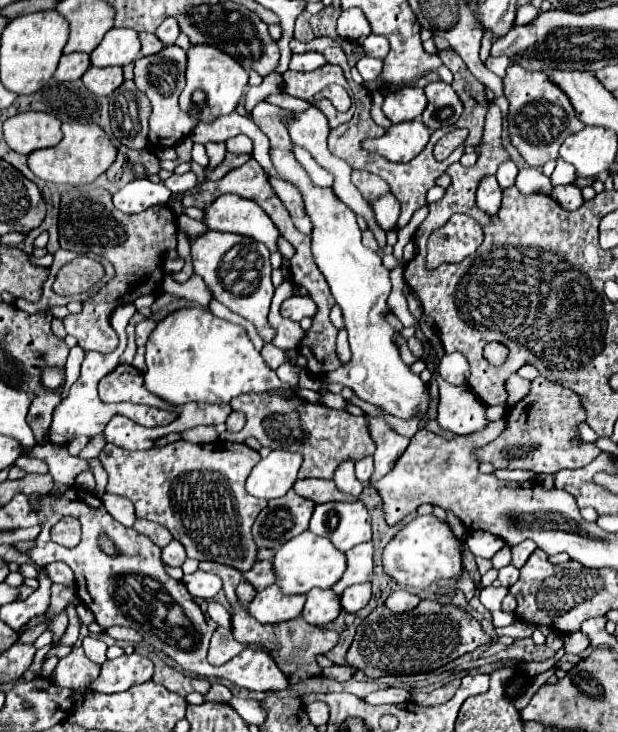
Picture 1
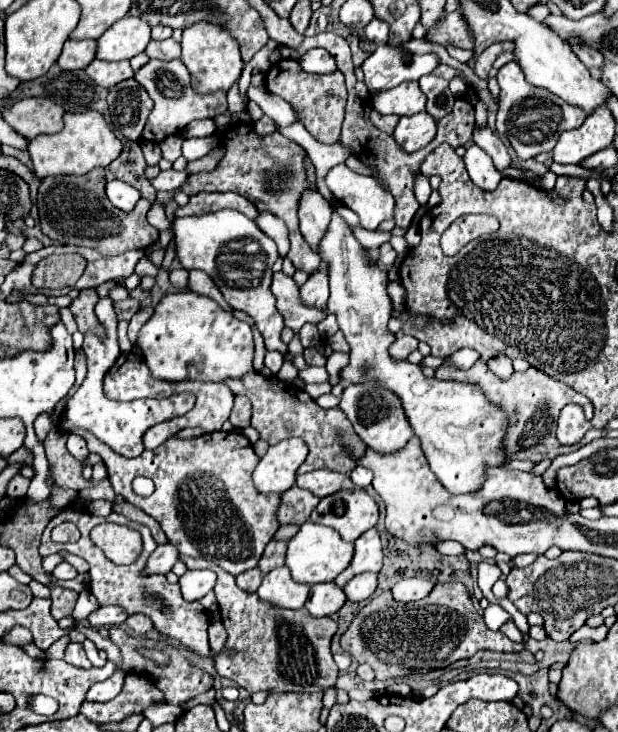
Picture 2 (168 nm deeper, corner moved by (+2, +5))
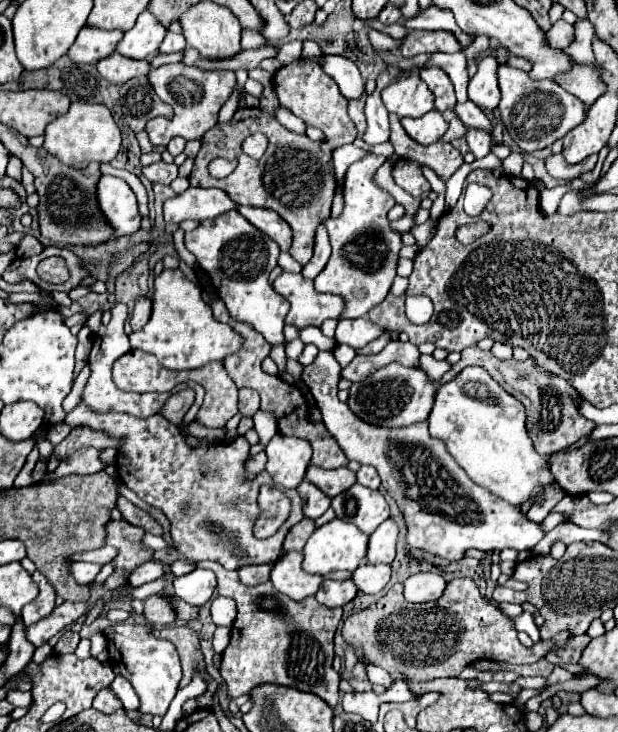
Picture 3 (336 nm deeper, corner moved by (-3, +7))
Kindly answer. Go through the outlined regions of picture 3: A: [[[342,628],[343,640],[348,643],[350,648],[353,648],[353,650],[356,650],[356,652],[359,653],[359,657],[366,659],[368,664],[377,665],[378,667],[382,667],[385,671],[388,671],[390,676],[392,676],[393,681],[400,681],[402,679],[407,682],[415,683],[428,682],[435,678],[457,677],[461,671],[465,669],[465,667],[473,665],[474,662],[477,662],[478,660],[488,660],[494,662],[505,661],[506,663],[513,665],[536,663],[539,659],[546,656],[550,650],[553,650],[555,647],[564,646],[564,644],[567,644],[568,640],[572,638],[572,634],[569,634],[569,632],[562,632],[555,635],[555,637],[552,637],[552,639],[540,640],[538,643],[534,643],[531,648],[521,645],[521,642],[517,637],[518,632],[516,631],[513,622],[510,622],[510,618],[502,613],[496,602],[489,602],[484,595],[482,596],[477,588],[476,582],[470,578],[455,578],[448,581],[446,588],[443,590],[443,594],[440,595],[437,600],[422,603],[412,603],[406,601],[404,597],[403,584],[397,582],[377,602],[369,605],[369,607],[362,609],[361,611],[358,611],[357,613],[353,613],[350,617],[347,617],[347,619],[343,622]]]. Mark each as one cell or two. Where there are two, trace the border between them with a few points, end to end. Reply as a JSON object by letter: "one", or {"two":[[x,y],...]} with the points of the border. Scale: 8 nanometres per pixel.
{"A":"one"}

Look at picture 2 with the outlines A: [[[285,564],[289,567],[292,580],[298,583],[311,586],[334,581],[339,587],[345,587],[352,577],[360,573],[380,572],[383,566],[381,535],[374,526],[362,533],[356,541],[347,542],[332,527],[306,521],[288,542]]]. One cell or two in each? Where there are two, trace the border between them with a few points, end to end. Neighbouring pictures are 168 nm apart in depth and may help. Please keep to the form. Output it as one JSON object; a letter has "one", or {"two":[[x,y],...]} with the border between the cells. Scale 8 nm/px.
{"A":{"two":[[353,542],[352,558],[348,566],[334,580]]}}

